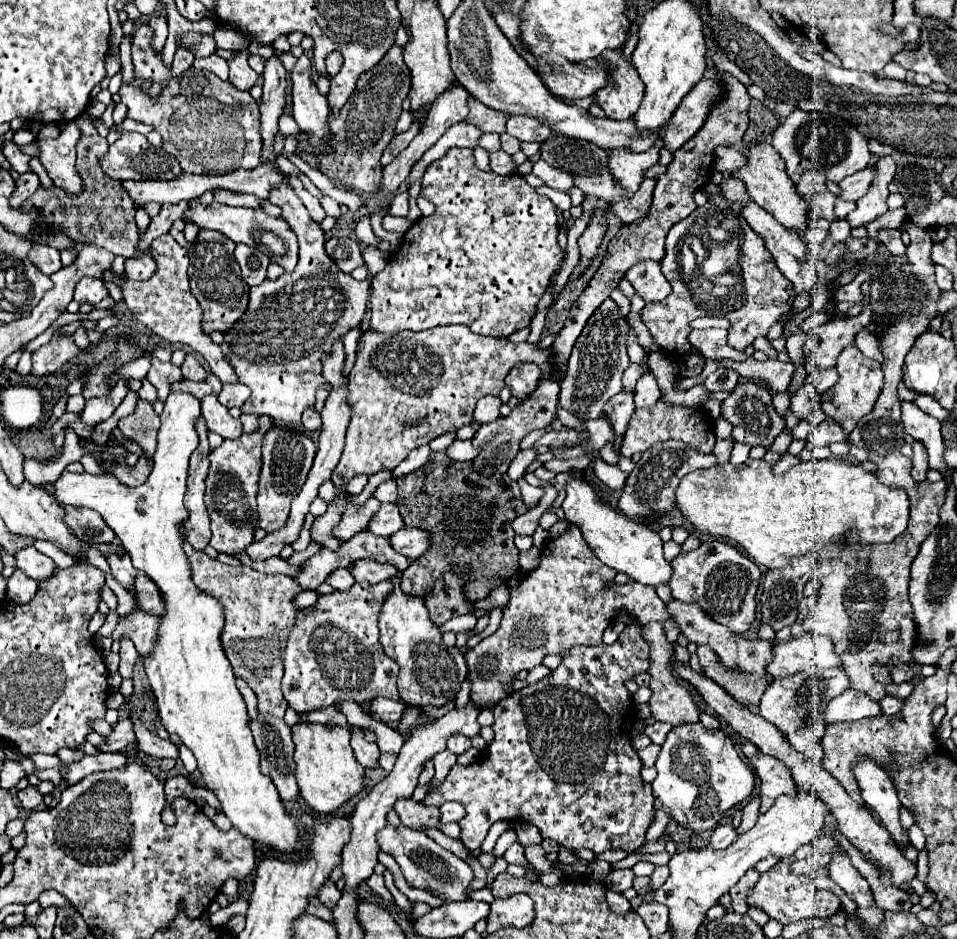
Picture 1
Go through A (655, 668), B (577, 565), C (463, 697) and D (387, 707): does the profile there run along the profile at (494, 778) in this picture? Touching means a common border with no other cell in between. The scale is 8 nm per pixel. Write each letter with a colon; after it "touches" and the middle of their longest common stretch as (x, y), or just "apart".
A: touches (647, 645)
B: touches (581, 645)
C: apart
D: apart

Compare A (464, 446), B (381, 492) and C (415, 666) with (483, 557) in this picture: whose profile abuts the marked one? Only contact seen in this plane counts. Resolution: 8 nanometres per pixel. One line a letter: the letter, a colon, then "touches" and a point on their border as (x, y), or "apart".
A: touches (456, 460)
B: touches (396, 490)
C: touches (406, 591)

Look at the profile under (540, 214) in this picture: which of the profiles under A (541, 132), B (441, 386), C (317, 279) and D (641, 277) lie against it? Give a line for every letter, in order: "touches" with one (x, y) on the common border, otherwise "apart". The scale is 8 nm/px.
A: apart
B: touches (438, 326)
C: touches (369, 294)
D: apart

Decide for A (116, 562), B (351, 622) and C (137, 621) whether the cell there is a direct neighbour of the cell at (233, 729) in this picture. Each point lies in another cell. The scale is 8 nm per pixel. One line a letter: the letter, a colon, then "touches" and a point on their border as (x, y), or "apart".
A: touches (131, 559)
B: apart
C: touches (154, 636)

